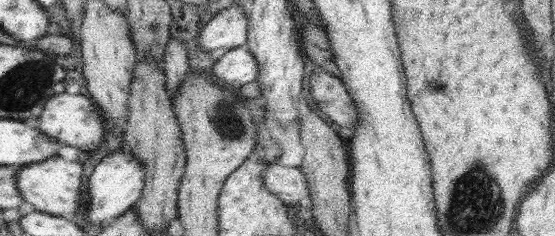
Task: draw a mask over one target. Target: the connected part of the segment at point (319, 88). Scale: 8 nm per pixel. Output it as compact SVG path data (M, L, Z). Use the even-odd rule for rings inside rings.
M312 72L308 78L309 93L322 116L340 128L353 129L357 119L356 107L350 101L342 81L330 73Z

